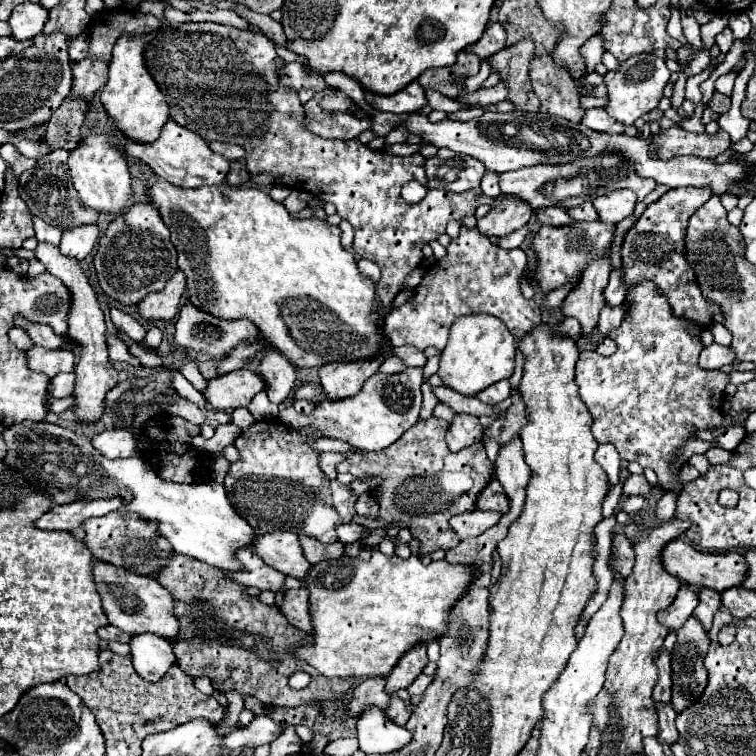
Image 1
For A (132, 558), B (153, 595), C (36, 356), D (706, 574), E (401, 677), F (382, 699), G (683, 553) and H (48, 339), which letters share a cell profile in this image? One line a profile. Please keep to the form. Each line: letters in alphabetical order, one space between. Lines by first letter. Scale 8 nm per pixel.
A
B
C
D G
E
F
H

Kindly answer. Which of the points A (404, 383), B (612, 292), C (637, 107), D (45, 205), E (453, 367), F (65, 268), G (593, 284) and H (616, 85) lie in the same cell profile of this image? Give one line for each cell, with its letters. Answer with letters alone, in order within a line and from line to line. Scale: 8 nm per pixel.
A
B
C H
D
E
F
G

